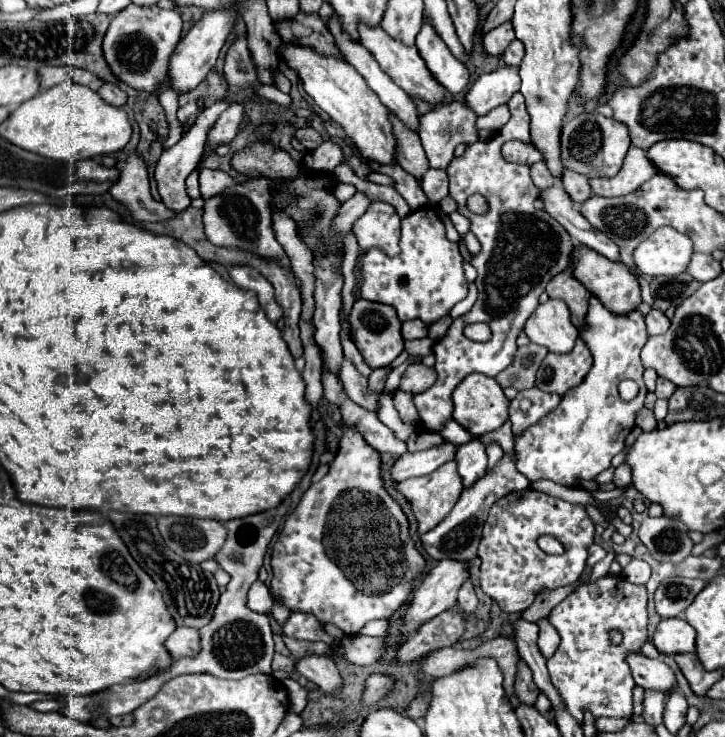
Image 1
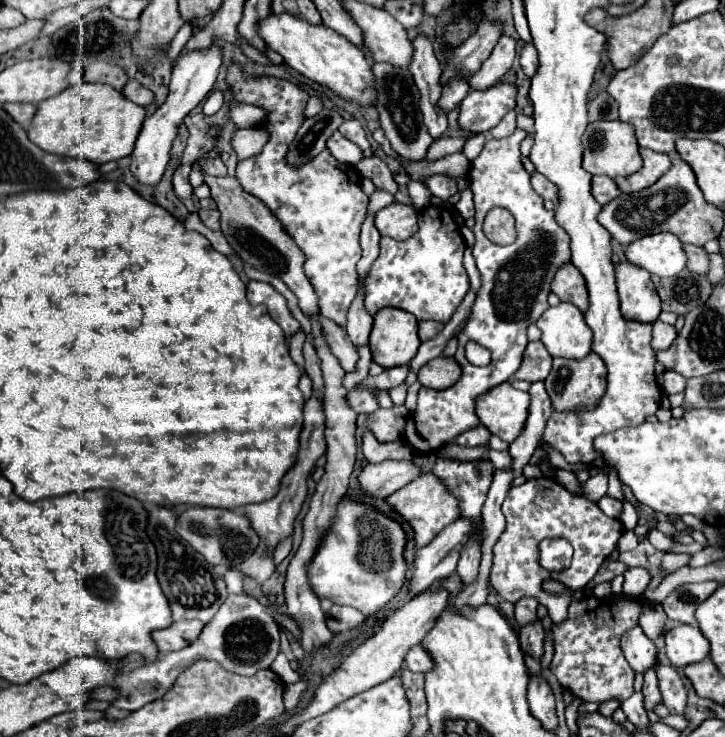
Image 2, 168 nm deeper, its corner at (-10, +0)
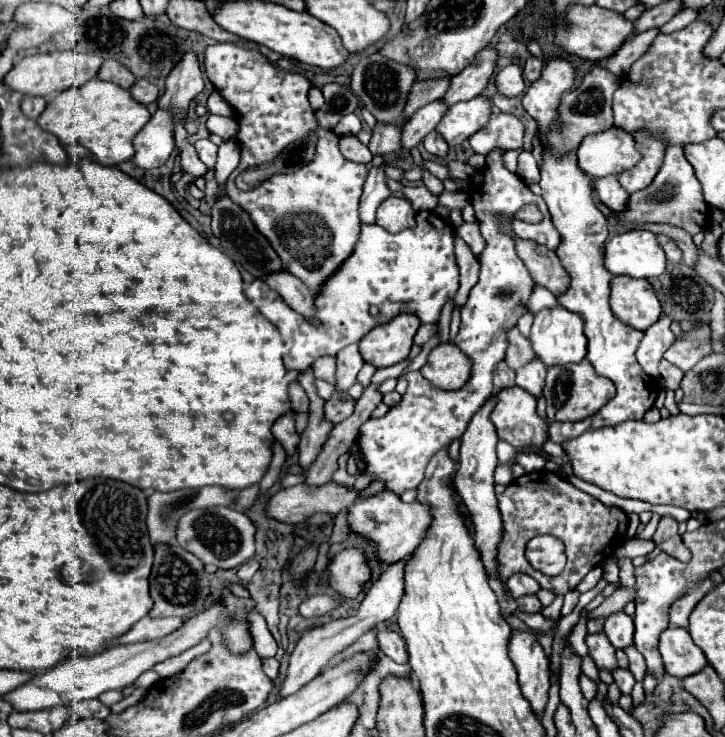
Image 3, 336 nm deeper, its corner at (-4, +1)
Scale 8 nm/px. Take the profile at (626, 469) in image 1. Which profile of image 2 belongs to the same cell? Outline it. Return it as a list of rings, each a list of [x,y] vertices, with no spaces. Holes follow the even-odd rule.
[[[627,500],[623,502],[623,511],[620,516],[620,521],[623,523],[625,530],[634,529],[638,523],[636,510]]]

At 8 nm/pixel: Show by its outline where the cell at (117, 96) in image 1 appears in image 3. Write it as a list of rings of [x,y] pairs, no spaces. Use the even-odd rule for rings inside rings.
[[[137,80],[131,88],[129,88],[129,92],[131,92],[131,96],[137,100],[137,102],[141,102],[141,104],[151,104],[151,102],[157,102],[157,88],[153,86],[153,84],[149,84],[149,82],[145,82],[145,80]]]

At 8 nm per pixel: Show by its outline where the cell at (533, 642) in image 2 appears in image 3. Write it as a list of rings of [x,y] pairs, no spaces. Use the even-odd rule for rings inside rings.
[[[525,596],[525,598],[517,600],[517,604],[519,604],[519,610],[521,610],[521,612],[527,612],[527,614],[539,612],[539,610],[543,608],[541,602],[537,600],[537,596]]]

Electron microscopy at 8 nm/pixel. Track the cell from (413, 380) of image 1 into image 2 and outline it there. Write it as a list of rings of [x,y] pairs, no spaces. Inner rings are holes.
[[[435,357],[419,369],[417,377],[419,377],[419,383],[425,387],[447,389],[459,381],[461,373],[463,371],[453,357]]]

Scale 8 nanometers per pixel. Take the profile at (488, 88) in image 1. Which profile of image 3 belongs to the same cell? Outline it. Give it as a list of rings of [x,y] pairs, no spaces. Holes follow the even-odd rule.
[[[483,94],[467,102],[457,102],[449,106],[447,114],[437,124],[437,132],[445,138],[449,146],[457,146],[463,140],[471,138],[475,132],[481,130],[481,126],[489,122],[491,108],[493,102]]]

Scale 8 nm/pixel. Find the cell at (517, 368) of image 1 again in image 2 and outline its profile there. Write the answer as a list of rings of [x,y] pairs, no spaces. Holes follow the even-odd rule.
[[[531,341],[523,353],[523,363],[515,373],[515,379],[525,379],[529,383],[543,381],[551,371],[551,359],[553,357],[547,353],[541,341]]]

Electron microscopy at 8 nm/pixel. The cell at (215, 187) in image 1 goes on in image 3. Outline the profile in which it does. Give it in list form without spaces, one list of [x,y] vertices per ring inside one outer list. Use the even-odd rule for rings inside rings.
[[[197,140],[197,142],[195,142],[195,150],[197,150],[201,162],[203,162],[207,168],[213,168],[213,166],[215,166],[217,146],[215,146],[211,140]]]

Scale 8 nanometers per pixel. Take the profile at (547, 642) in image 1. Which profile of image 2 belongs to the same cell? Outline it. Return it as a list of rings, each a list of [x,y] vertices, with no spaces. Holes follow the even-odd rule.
[[[539,477],[529,479],[519,487],[511,487],[507,499],[503,501],[503,515],[507,517],[507,529],[493,549],[493,569],[491,585],[493,589],[511,603],[517,603],[521,597],[535,597],[541,605],[549,609],[553,623],[567,619],[567,607],[571,603],[571,593],[583,589],[597,573],[601,563],[617,549],[617,541],[623,535],[623,523],[619,519],[607,517],[597,503],[589,501],[583,495],[575,495],[561,487],[555,479]],[[545,537],[565,537],[573,549],[573,563],[563,573],[549,573],[537,561],[537,545]],[[555,579],[565,585],[565,593],[553,595],[543,591],[543,581]]]

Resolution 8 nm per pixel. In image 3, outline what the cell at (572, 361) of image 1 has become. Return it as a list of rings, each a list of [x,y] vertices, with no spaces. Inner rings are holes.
[[[581,360],[577,364],[565,364],[565,366],[551,366],[547,370],[547,382],[543,388],[543,396],[547,400],[547,418],[553,420],[581,420],[585,416],[591,416],[601,406],[605,406],[615,394],[615,386],[599,376],[589,360]]]

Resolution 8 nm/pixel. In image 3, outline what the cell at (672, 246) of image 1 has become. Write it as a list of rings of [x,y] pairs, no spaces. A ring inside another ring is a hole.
[[[631,230],[631,232],[623,232],[613,236],[607,244],[605,244],[605,268],[613,274],[613,276],[631,276],[631,278],[653,278],[653,276],[661,276],[665,272],[667,260],[665,260],[665,252],[657,242],[657,236],[649,230]]]

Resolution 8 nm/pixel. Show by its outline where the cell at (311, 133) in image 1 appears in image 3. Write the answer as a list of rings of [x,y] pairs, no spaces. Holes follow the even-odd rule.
[[[345,136],[339,140],[339,150],[341,154],[351,160],[351,162],[361,162],[361,164],[367,164],[371,162],[371,154],[369,154],[369,148],[363,146],[355,136]]]

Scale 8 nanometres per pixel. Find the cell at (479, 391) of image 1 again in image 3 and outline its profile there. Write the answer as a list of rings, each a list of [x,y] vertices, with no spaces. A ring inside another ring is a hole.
[[[511,386],[511,388],[501,388],[499,392],[495,392],[495,408],[491,412],[491,422],[495,424],[497,436],[509,444],[513,444],[515,448],[521,446],[543,446],[545,438],[547,438],[547,422],[543,418],[537,416],[537,400],[521,390],[519,386]]]

